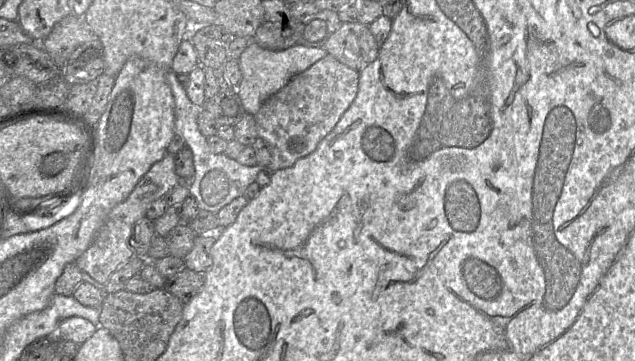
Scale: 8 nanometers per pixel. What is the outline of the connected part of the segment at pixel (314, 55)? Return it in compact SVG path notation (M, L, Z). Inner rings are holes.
M250 41L239 58L242 79L236 87L247 114L255 115L264 102L285 87L293 77L308 69L327 54L324 47L303 45L295 45L282 51L270 51L260 47L254 41Z

